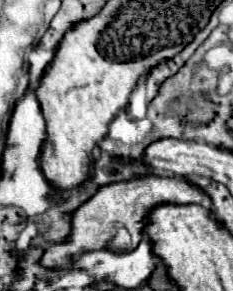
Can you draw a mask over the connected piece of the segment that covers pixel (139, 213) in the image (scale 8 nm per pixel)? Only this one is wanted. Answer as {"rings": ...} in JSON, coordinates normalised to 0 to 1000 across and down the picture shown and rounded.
{"rings":[[[631,601],[631,608],[579,608],[545,622],[433,636],[416,643],[399,677],[382,677],[339,718],[305,732],[305,801],[279,821],[202,842],[167,890],[167,911],[193,924],[288,924],[322,911],[322,890],[356,863],[416,863],[425,849],[451,849],[459,814],[433,801],[433,787],[459,773],[459,759],[519,759],[536,787],[554,794],[571,821],[571,849],[579,849],[597,821],[614,821],[605,753],[622,739],[622,718],[665,698],[665,677],[674,677],[674,698],[717,698],[717,691],[725,698],[871,698],[871,704],[897,698],[897,677],[880,656],[820,636],[794,608],[768,608],[768,601],[691,601],[691,608]]]}

